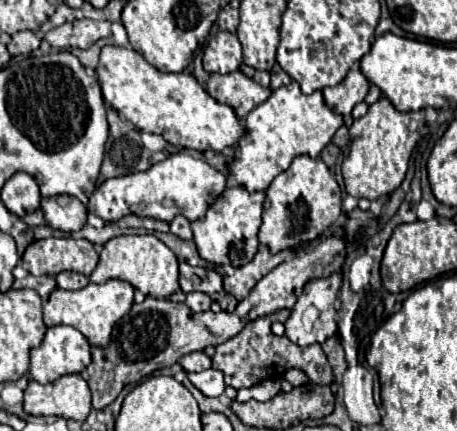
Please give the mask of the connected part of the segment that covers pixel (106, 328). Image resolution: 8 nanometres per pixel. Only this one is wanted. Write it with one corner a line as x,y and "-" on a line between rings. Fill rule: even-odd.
108,280
104,284
90,282
82,290
56,288
50,294
48,304
44,306
44,324
48,328
58,326
58,324
70,324
70,326
78,328
88,338
88,342
92,346
106,346
110,340
114,324
126,312
130,312
132,304
134,304
134,286
130,282
124,282
124,280

